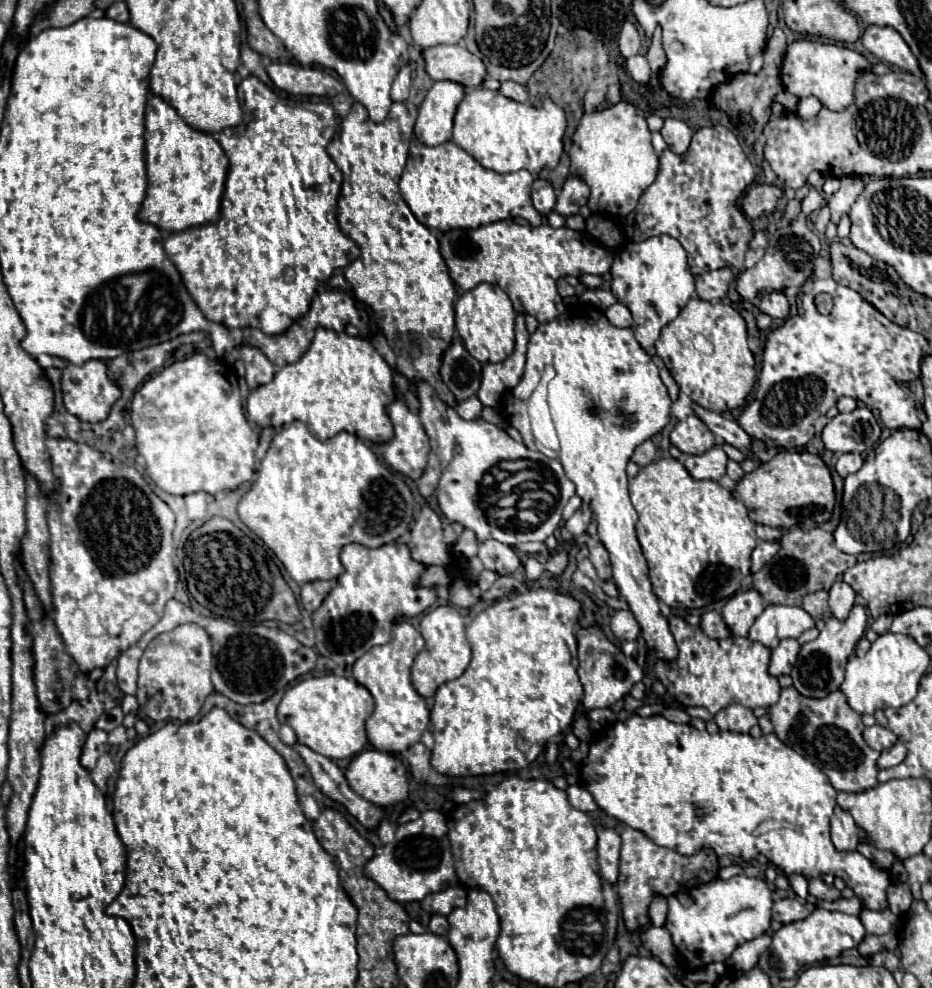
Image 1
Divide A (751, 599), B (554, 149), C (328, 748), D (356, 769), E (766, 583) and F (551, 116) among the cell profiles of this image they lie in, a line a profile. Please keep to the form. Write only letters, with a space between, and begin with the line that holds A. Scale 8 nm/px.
A
B F
C
D
E

